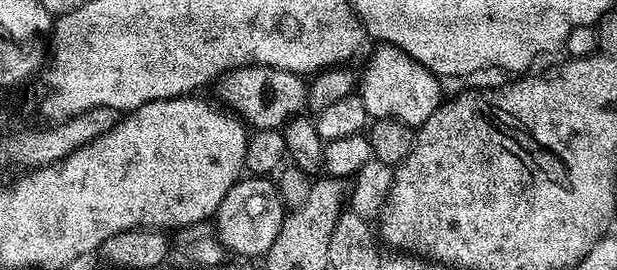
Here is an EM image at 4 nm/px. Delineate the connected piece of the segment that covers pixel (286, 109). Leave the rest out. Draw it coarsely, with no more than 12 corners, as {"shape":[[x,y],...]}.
{"shape":[[262,64],[225,73],[220,103],[253,130],[307,108],[302,77]]}

